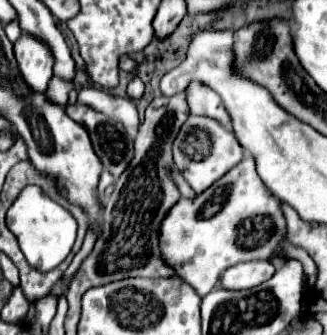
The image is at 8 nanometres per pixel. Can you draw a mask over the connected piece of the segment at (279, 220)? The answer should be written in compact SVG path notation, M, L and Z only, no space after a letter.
M244 157L236 167L232 167L224 177L212 183L210 189L202 191L194 199L180 199L168 213L166 219L162 219L158 247L160 247L160 259L168 263L174 269L174 275L186 281L194 287L194 291L204 297L208 295L222 271L228 267L240 263L240 261L254 261L254 259L268 259L276 245L284 243L284 227L286 221L282 217L282 211L278 207L278 199L272 197L272 193L264 187L262 179L256 173L256 163L252 157Z

